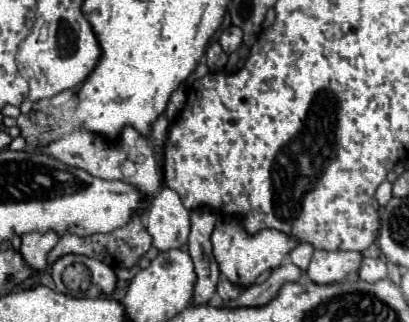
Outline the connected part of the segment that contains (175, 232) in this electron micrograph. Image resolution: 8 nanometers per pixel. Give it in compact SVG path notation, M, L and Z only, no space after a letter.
M162 187L148 207L148 233L152 235L152 245L158 251L178 249L186 245L190 233L190 211L182 205L180 195Z

